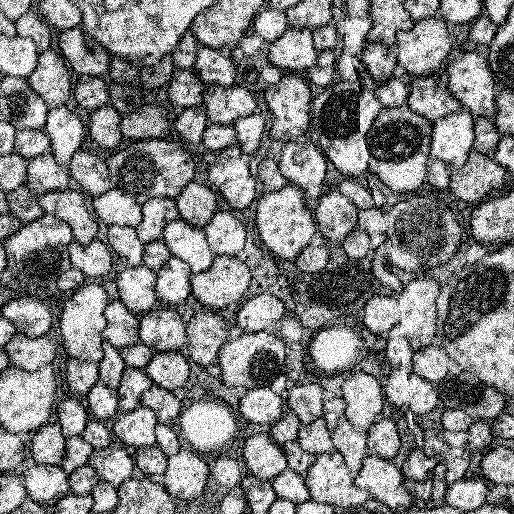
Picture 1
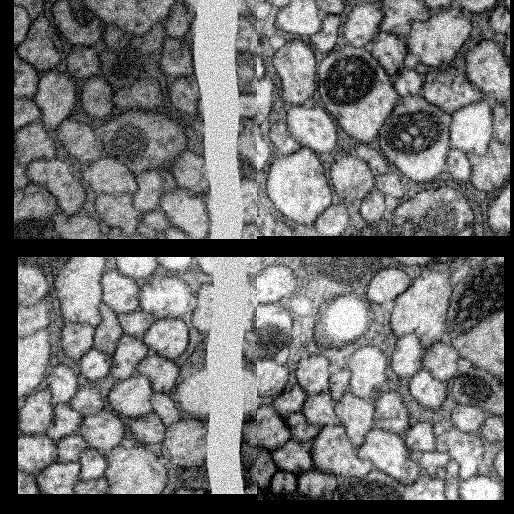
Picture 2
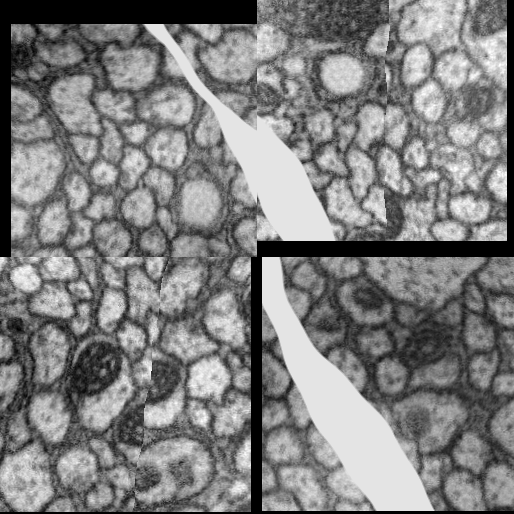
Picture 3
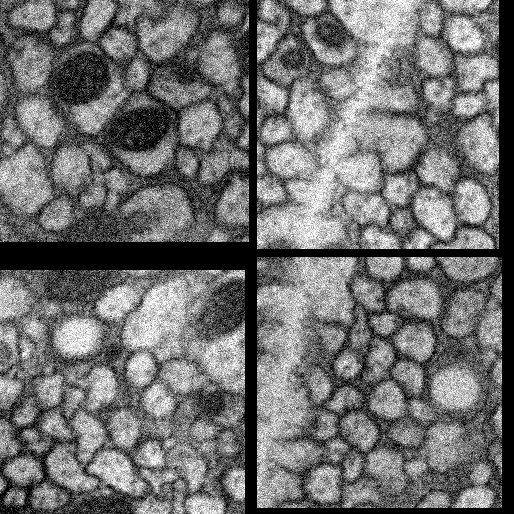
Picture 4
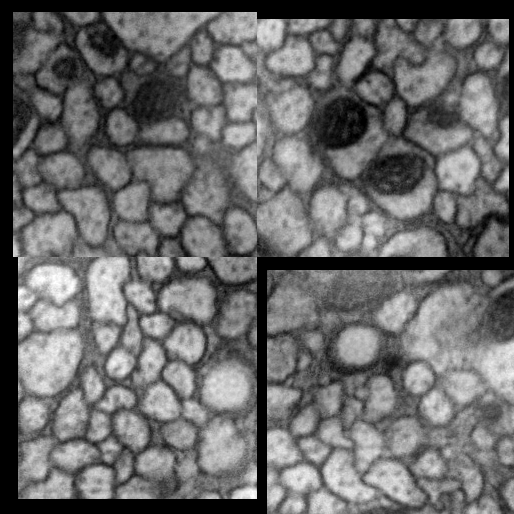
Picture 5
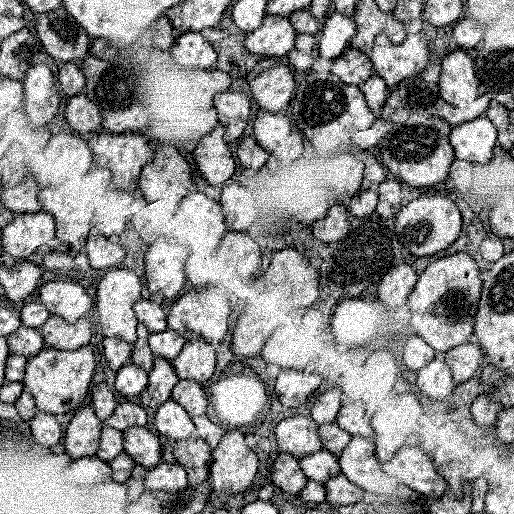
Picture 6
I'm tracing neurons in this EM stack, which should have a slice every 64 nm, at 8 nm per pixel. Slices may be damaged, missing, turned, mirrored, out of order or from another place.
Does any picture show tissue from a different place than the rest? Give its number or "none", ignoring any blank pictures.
none

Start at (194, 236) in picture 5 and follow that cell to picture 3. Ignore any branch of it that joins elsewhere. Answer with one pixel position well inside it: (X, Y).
(464, 491)

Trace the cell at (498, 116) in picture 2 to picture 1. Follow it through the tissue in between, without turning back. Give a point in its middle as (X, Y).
(487, 138)

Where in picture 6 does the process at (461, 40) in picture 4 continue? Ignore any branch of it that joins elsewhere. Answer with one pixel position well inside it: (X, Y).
(192, 52)

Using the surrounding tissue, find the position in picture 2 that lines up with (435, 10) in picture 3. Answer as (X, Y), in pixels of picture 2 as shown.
(426, 300)

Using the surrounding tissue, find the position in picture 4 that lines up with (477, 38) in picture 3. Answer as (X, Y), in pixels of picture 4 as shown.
(196, 347)

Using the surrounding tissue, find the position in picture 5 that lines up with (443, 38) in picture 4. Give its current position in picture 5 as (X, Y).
(211, 68)

